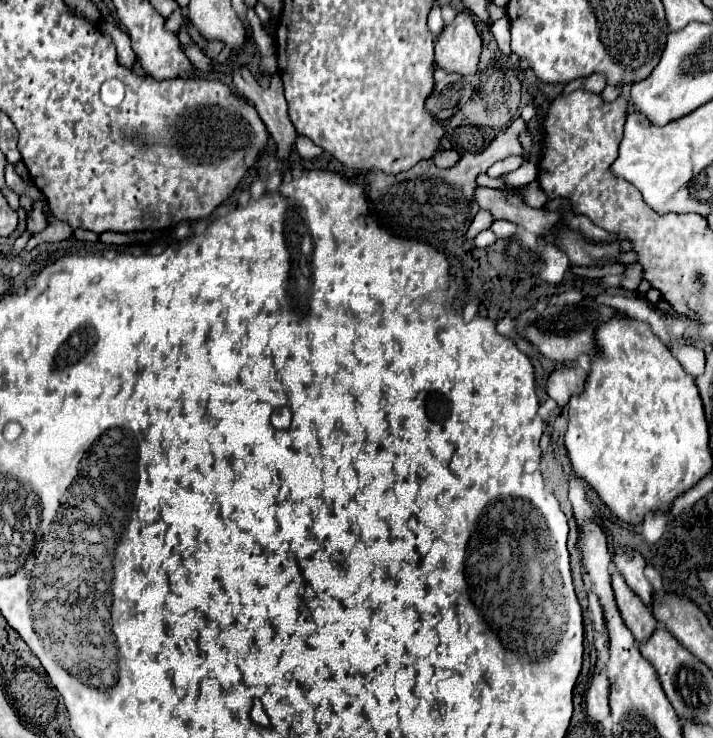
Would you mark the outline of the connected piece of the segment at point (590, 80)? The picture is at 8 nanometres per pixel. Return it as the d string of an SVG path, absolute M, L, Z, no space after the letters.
M592 74L584 82L584 88L590 90L590 92L602 92L604 86L606 86L606 78L602 74Z

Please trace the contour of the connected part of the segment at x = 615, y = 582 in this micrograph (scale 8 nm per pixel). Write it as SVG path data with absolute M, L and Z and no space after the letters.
M612 572L612 588L614 588L614 596L616 596L618 610L622 614L622 620L634 634L636 642L642 644L656 630L656 618L652 616L650 608L628 588L620 572Z

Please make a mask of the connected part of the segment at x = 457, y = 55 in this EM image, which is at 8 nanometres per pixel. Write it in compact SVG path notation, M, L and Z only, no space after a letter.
M468 10L456 14L452 24L446 24L434 42L436 66L446 72L460 72L462 76L476 74L482 40L474 18Z

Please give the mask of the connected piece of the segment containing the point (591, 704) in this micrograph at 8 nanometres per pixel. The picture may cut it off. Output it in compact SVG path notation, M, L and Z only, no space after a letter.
M604 672L594 674L590 688L586 692L586 712L590 716L590 720L594 722L602 722L610 716L610 708L608 708L608 678Z

